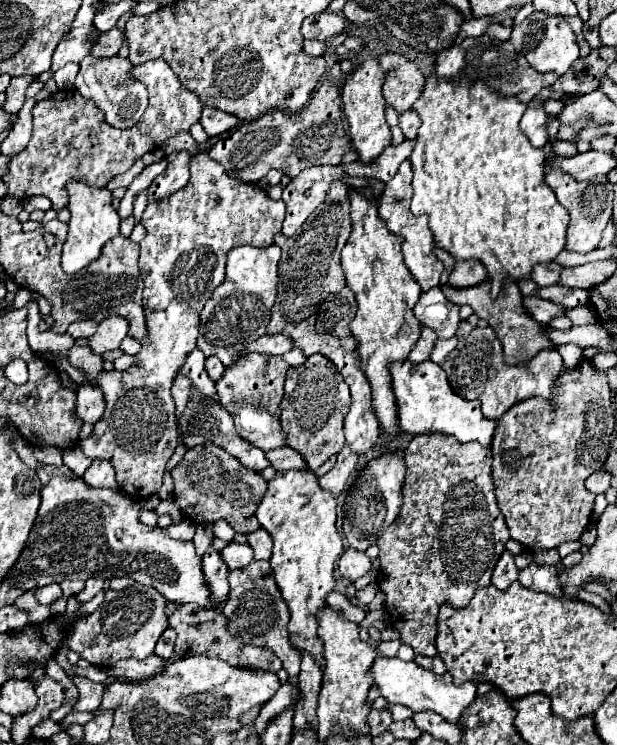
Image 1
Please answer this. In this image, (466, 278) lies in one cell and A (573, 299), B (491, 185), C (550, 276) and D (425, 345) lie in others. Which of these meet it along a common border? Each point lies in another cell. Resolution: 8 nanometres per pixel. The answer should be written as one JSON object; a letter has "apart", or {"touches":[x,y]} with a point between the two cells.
{"A":"apart","B":{"touches":[476,260]},"C":"apart","D":"apart"}

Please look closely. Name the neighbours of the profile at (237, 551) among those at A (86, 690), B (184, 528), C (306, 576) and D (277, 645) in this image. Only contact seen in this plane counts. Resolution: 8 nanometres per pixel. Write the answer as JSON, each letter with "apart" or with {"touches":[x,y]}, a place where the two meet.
{"A":"apart","B":"apart","C":"apart","D":{"touches":[242,568]}}

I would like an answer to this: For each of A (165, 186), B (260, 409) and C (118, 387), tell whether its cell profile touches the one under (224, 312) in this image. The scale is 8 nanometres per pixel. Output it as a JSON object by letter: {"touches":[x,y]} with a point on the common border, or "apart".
{"A":"apart","B":{"touches":[233,362]},"C":{"touches":[222,282]}}

